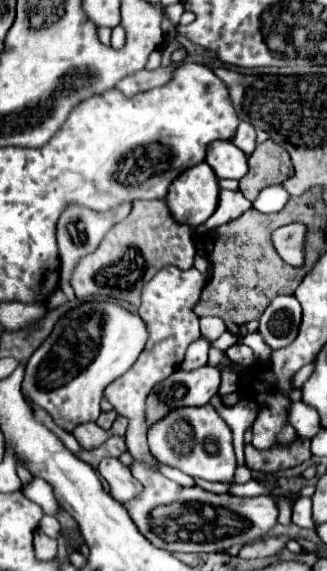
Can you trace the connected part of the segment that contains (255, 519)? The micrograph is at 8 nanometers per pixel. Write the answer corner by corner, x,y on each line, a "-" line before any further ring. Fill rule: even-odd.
142,463
132,465
132,473
144,485
142,495
134,503
124,503
134,519
136,527
142,531
150,543
170,553
212,553
226,551
232,545
246,545
264,535
278,523
278,505
274,495
260,497
236,497
236,495
216,495
200,487
180,487
178,483
166,479
164,475
146,469

